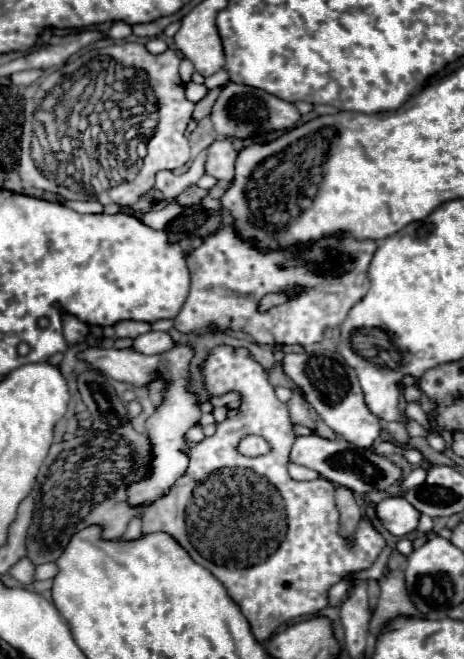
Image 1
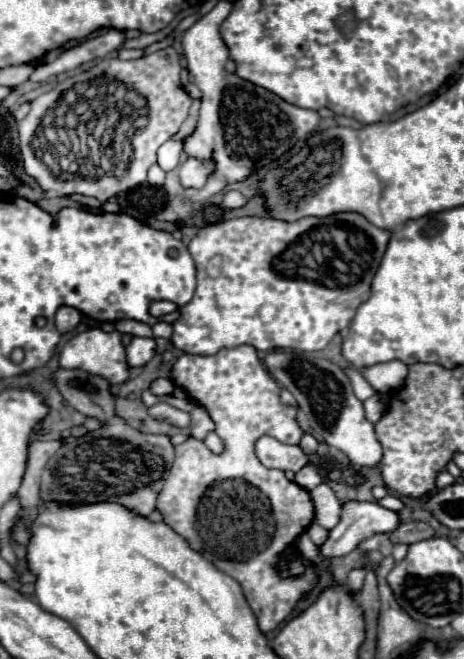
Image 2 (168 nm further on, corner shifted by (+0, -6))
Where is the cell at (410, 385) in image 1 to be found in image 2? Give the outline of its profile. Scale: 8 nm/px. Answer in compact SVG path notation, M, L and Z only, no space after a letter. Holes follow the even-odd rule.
M391 360L385 364L375 364L359 370L361 376L381 394L387 394L389 390L397 390L403 386L403 380L407 376L407 366L401 360Z

